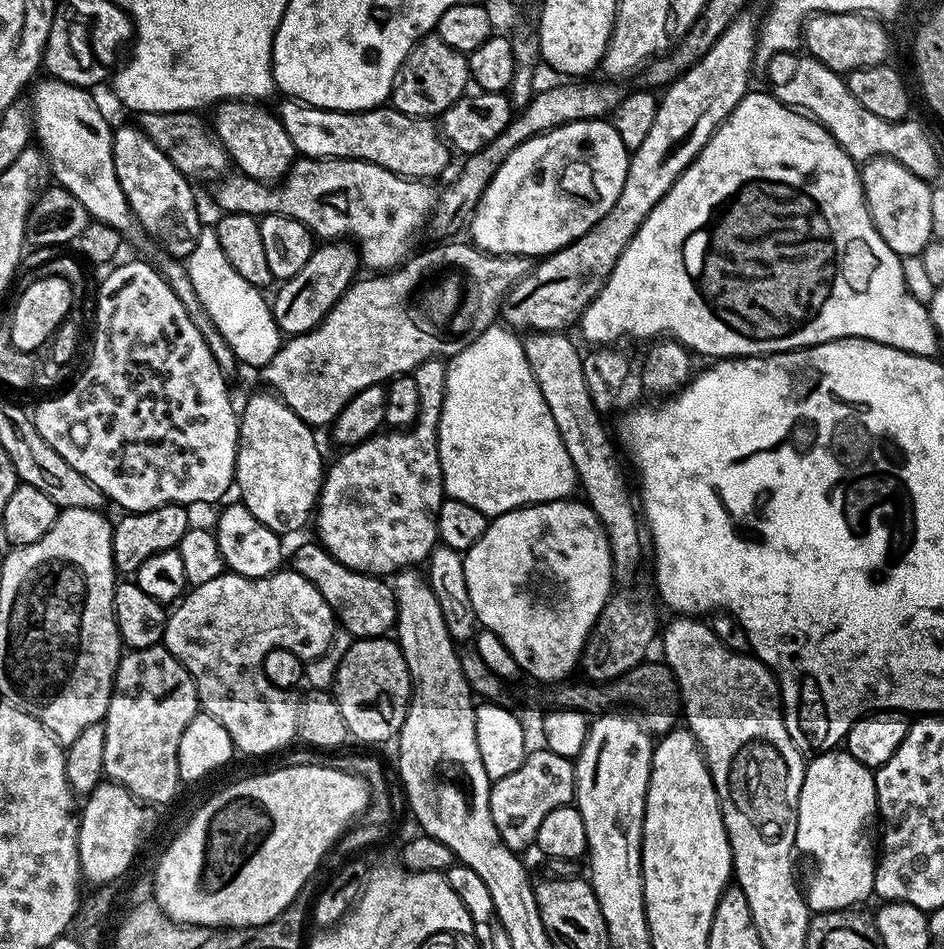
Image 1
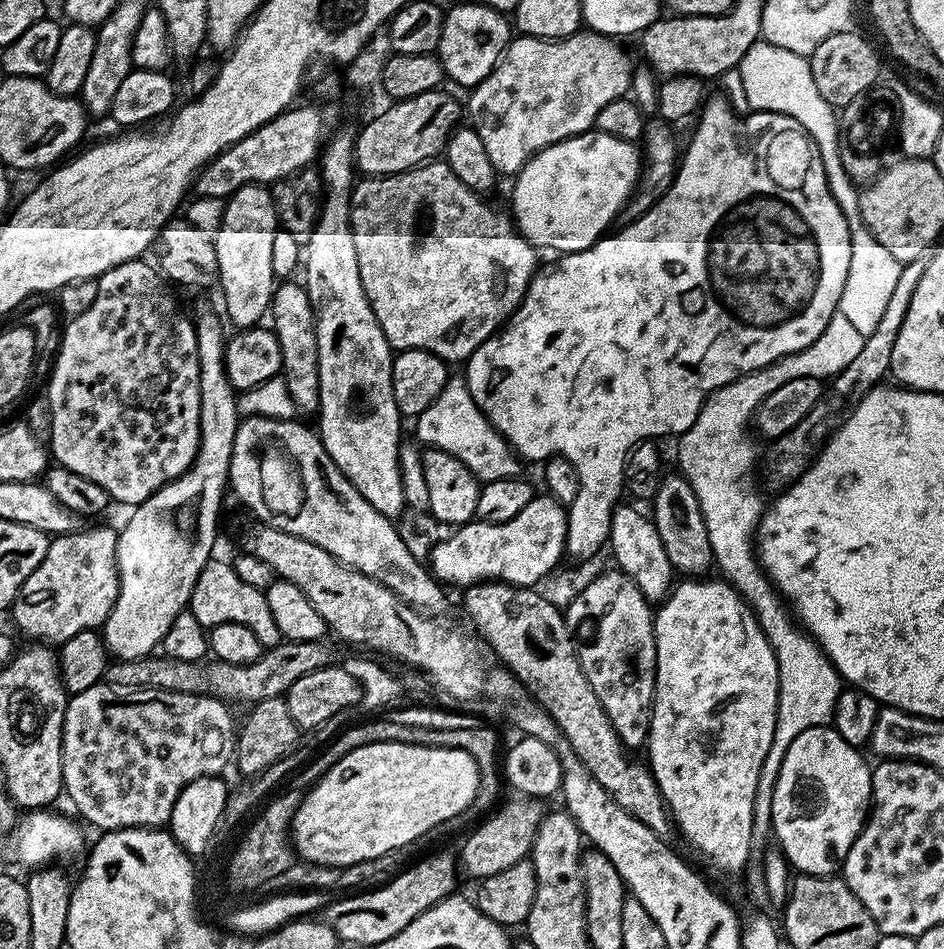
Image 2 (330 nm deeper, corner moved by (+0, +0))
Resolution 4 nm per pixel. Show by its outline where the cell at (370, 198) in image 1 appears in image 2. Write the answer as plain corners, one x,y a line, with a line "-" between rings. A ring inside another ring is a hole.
443,162
420,164
416,168
407,168
404,172
395,172
392,176
373,176
364,178
352,190
352,233
354,234
354,250
358,250
358,274
362,274
362,286
366,290
366,298
376,315
378,326
382,326
382,334
386,334
388,343
393,349
421,348
433,352
445,362
452,360
467,361
486,338
490,338
511,317
516,307
524,300
526,290
533,276
538,271
536,264
537,249
526,239
518,239
518,229
513,217
507,211
499,212
487,204
485,197
479,192
470,190
454,175

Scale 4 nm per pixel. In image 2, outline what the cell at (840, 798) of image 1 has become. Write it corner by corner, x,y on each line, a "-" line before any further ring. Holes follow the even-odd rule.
822,725
802,731
786,751
774,786
771,835
780,843
777,844
779,851
797,873
831,876
841,871
850,846
854,846
864,828
872,802
872,768
864,761
864,754
861,749
850,746
836,728

